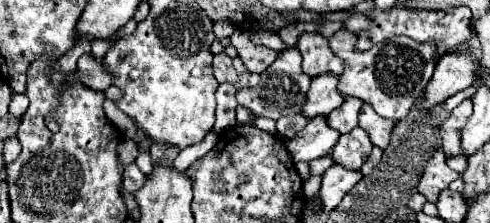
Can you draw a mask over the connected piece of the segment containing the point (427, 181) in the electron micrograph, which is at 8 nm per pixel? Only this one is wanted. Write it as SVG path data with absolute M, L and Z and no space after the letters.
M439 148L433 158L427 162L427 168L419 180L419 192L429 200L429 202L437 202L437 196L441 190L445 190L455 178L459 178L457 172L453 172L447 166L445 160L445 152Z

